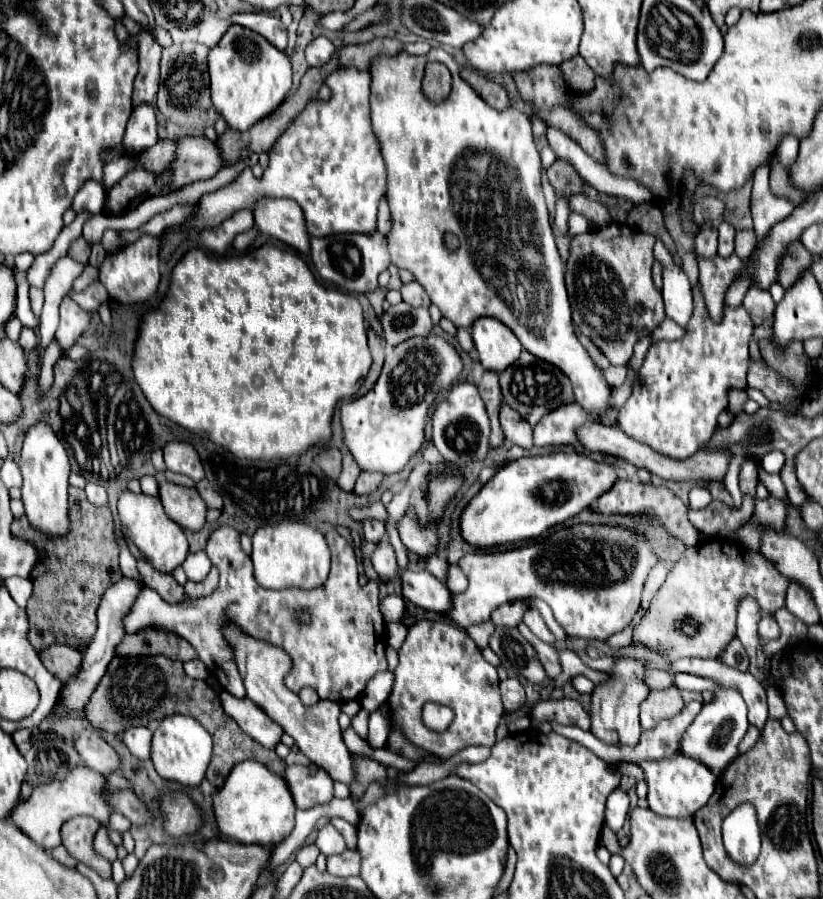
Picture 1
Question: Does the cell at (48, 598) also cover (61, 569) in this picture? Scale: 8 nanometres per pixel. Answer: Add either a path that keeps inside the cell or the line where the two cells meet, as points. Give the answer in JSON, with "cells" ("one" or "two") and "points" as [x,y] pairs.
{"cells":"one","points":[[55,583]]}

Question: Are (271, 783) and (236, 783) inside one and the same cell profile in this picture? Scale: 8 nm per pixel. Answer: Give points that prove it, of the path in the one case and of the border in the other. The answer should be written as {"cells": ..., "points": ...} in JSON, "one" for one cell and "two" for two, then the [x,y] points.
{"cells":"one","points":[[254,780]]}

